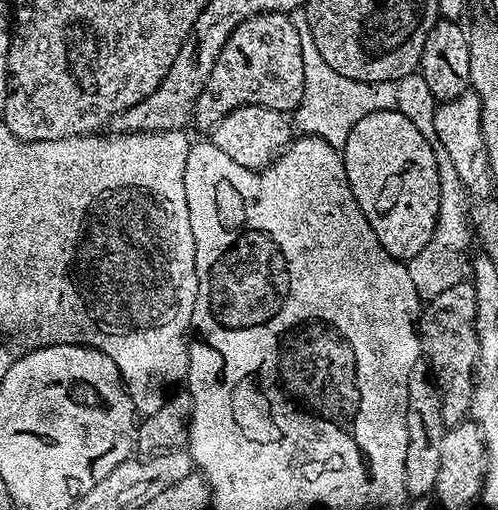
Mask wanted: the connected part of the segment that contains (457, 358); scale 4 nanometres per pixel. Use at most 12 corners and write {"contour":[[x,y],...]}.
{"contour":[[469,280],[425,302],[418,332],[442,425],[470,416],[476,293]]}

